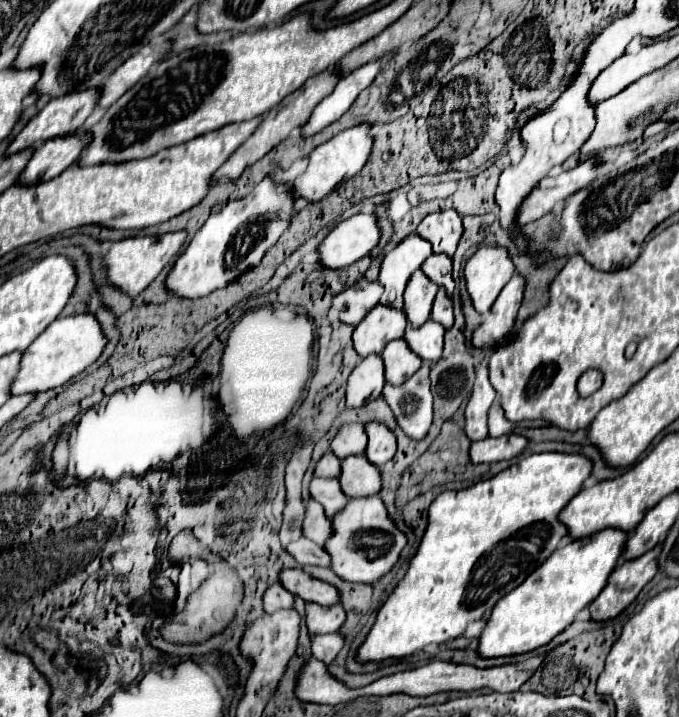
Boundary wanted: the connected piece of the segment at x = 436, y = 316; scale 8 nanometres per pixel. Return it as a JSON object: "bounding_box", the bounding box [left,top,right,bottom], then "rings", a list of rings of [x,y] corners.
{"bounding_box":[432,290,454,328],"rings":[[[438,290],[436,298],[434,298],[434,306],[432,306],[432,320],[436,320],[438,324],[442,324],[444,328],[450,328],[454,324],[454,316],[452,316],[452,300],[446,294],[446,290]]]}

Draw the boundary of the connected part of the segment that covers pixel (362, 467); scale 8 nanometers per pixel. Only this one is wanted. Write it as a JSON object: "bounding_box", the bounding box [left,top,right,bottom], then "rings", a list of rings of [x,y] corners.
{"bounding_box":[338,456,380,498],"rings":[[[350,456],[342,460],[342,474],[338,478],[342,492],[348,498],[364,498],[380,492],[380,472],[366,456]]]}

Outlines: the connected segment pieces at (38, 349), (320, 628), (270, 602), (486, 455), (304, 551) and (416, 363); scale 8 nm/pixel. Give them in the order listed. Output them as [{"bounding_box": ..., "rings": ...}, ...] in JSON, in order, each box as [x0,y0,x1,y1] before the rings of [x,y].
[{"bounding_box":[10,314,106,394],"rings":[[[76,314],[68,318],[54,320],[30,346],[22,352],[22,366],[14,376],[10,386],[10,394],[38,394],[50,388],[58,388],[66,384],[70,378],[80,374],[84,368],[94,364],[106,346],[106,338],[102,336],[100,324],[92,314]]]},{"bounding_box":[306,604,344,634],"rings":[[[306,604],[306,626],[312,634],[326,634],[326,632],[338,632],[338,628],[344,624],[344,608],[340,604],[334,606],[318,606],[318,604]]]},{"bounding_box":[264,584,294,614],"rings":[[[272,584],[264,592],[264,612],[266,614],[274,614],[276,610],[282,610],[282,608],[292,608],[292,602],[294,602],[294,594],[284,590],[280,584]]]},{"bounding_box":[470,434,526,464],"rings":[[[518,434],[500,436],[500,438],[484,438],[470,446],[470,462],[472,464],[490,464],[500,460],[510,460],[518,456],[526,448],[526,438]]]},{"bounding_box":[286,538,330,566],"rings":[[[300,538],[298,542],[290,542],[290,546],[286,546],[286,552],[292,554],[296,558],[298,564],[306,566],[306,564],[312,564],[312,566],[330,566],[330,556],[324,552],[322,546],[310,542],[308,538]]]},{"bounding_box":[382,340,422,386],"rings":[[[392,340],[382,350],[386,380],[394,386],[406,382],[420,366],[422,358],[418,358],[406,344],[406,340]]]}]

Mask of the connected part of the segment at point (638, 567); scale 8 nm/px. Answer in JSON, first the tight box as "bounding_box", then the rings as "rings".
{"bounding_box":[588,546,660,622],"rings":[[[656,546],[648,554],[632,562],[630,560],[620,562],[612,570],[604,590],[588,606],[590,618],[596,622],[606,622],[616,618],[624,608],[628,608],[634,602],[634,598],[640,594],[640,590],[654,578],[658,556],[660,556],[660,546]]]}

